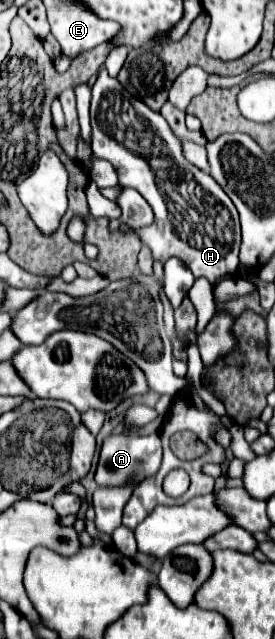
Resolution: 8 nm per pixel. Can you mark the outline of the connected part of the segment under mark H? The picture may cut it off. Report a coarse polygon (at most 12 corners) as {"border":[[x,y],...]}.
{"border":[[106,69],[94,157],[152,205],[136,230],[212,285],[240,265],[238,211],[166,119]]}

